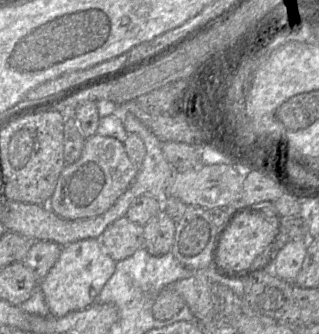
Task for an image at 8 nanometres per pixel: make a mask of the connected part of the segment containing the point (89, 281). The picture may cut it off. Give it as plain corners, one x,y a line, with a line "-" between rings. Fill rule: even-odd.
86,238
62,246
58,260
38,286
44,295
49,314
59,318
94,304
115,268
116,261
105,252
100,238

